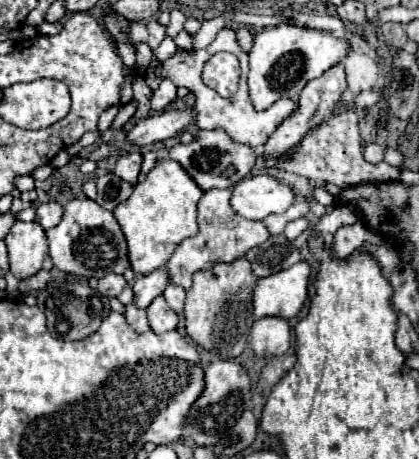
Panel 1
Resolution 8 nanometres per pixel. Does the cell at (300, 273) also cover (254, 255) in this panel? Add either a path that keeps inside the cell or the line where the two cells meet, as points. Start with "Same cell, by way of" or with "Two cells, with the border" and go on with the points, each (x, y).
Two cells, with the border (259, 278), (269, 277), (274, 275), (274, 273), (278, 273), (278, 271), (285, 271), (302, 260)

